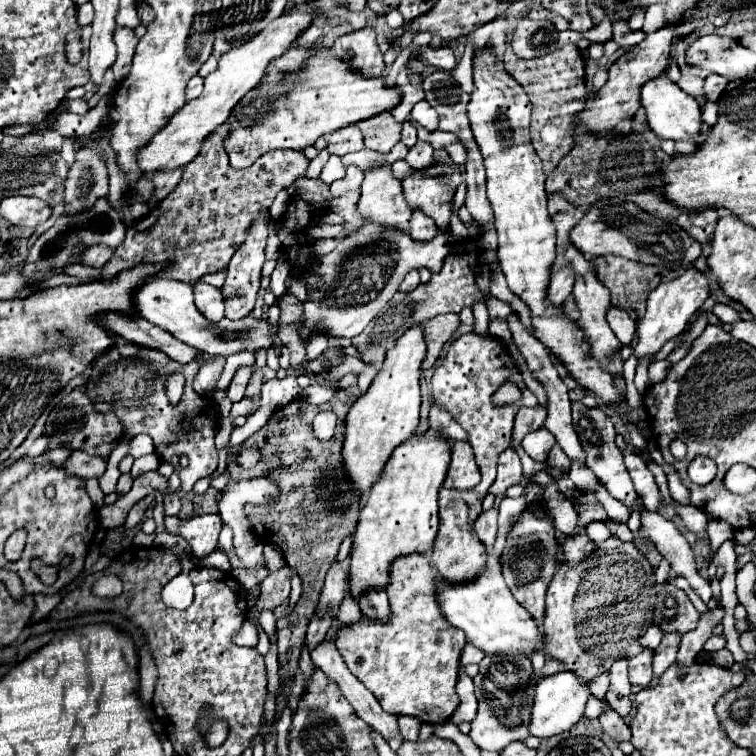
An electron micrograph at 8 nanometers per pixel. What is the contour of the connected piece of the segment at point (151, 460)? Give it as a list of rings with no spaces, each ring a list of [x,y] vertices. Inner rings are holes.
[[[156,454],[136,458],[136,460],[134,460],[134,466],[132,466],[132,470],[130,470],[130,476],[132,476],[132,478],[138,478],[138,476],[144,474],[144,472],[158,470],[158,466],[160,466],[160,460],[156,458]]]

